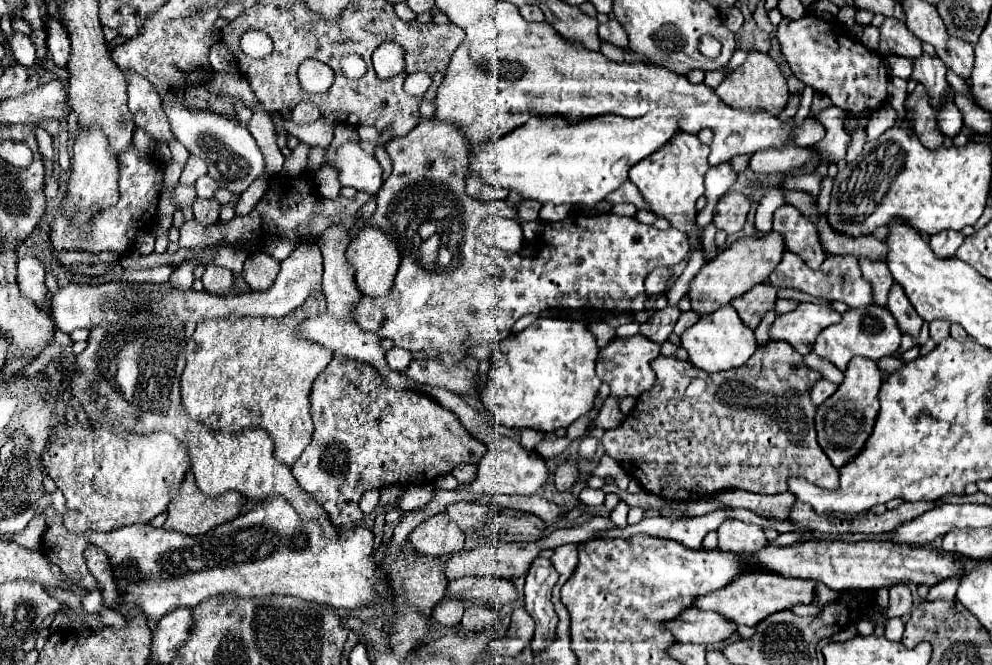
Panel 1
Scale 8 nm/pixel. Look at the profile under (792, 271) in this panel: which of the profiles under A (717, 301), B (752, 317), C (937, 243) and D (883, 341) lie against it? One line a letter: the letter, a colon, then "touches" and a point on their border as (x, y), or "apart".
A: touches (776, 266)
B: touches (772, 284)
C: apart
D: touches (861, 306)

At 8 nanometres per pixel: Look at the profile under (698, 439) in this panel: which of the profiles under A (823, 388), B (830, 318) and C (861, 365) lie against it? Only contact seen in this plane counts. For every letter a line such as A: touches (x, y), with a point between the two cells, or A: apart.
A: touches (809, 393)
B: touches (789, 344)
C: touches (818, 442)

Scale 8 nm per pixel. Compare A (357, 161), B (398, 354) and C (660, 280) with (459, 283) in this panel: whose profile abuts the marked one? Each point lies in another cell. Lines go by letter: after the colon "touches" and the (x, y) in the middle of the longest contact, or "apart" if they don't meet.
A: touches (379, 189)
B: touches (403, 348)
C: touches (644, 284)

